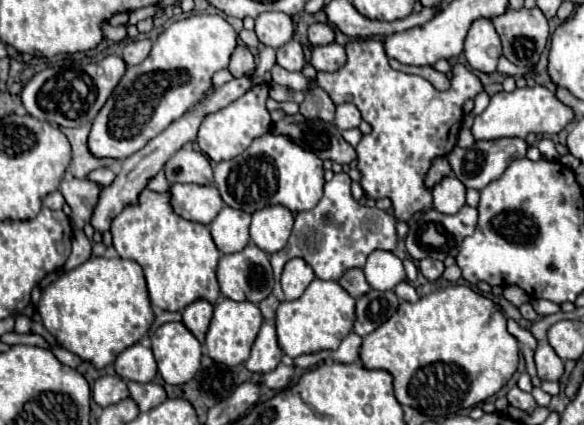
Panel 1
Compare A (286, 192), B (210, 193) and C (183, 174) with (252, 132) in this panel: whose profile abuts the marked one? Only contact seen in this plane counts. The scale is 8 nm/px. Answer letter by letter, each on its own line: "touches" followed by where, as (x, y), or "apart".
A: touches (243, 150)
B: apart
C: touches (204, 153)

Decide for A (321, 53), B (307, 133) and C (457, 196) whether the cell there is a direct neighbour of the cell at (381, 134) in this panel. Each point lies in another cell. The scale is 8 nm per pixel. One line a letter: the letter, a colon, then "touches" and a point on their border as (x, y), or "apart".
A: touches (337, 69)
B: touches (356, 154)
C: touches (432, 198)

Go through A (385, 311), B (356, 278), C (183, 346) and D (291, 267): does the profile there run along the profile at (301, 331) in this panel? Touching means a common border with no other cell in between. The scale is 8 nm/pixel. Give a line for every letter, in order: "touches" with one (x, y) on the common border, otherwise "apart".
A: touches (355, 313)
B: touches (346, 289)
C: apart
D: touches (301, 295)

